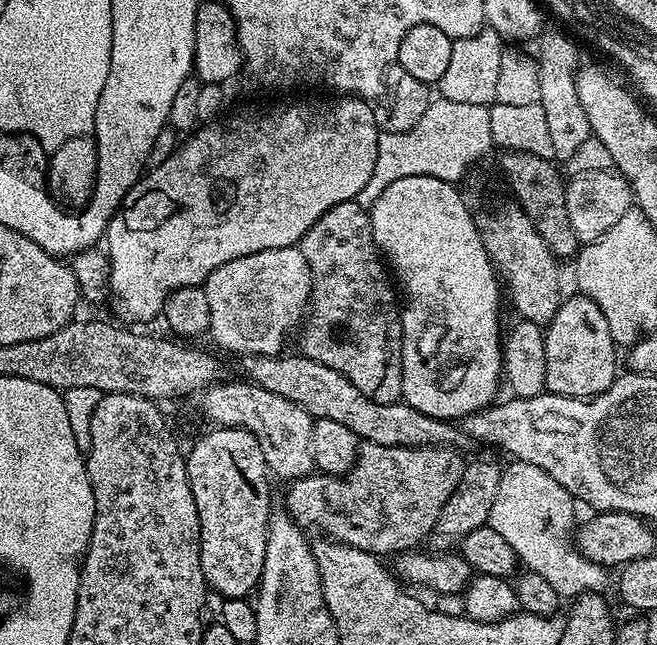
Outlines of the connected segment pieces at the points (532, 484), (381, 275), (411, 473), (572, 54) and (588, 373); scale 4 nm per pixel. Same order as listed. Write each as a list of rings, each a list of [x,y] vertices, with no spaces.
[[[512,460],[509,465],[501,471],[498,494],[494,494],[494,506],[490,506],[488,525],[510,542],[517,561],[527,571],[542,574],[542,578],[546,578],[546,582],[550,582],[562,598],[604,590],[608,584],[609,569],[590,562],[570,539],[577,523],[577,501],[566,489],[558,486],[546,470],[521,460]]]
[[[347,200],[326,210],[326,214],[322,214],[318,222],[314,222],[310,230],[306,230],[298,247],[306,258],[312,275],[310,311],[303,325],[304,337],[300,340],[299,351],[312,360],[322,362],[322,366],[330,366],[330,370],[338,370],[338,374],[354,382],[354,386],[358,386],[358,390],[362,390],[366,398],[383,404],[397,403],[404,395],[402,390],[404,331],[400,321],[402,308],[399,303],[396,305],[397,289],[394,287],[393,277],[374,242],[369,209],[363,204],[357,204],[355,200]]]
[[[361,443],[356,464],[344,476],[313,474],[287,485],[286,507],[305,530],[321,528],[330,540],[339,540],[377,558],[407,552],[429,539],[450,494],[464,472],[465,457],[455,448],[378,446]]]
[[[548,26],[540,32],[536,40],[538,44],[536,61],[539,66],[539,82],[541,83],[539,104],[546,113],[546,122],[549,123],[555,157],[562,162],[567,162],[576,149],[592,136],[589,118],[586,117],[586,112],[578,100],[576,74],[582,59],[580,60],[577,46],[572,42],[573,37],[570,34],[569,36]]]
[[[574,296],[561,303],[558,314],[544,328],[546,342],[546,389],[559,396],[597,396],[613,384],[618,375],[616,351],[609,323],[598,304],[586,296]]]

